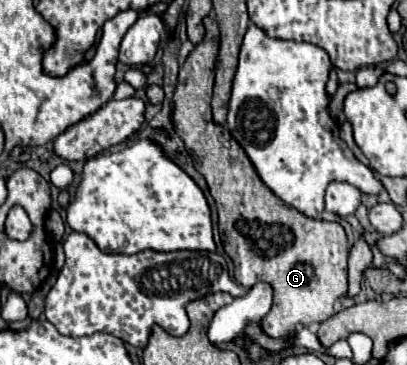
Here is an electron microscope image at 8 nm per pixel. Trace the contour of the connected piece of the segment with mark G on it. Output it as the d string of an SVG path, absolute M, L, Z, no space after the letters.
M212 17L204 19L204 27L204 41L194 47L186 63L180 67L172 111L174 129L184 141L190 157L198 161L196 169L204 175L210 195L216 201L220 229L226 237L226 253L232 257L236 267L234 279L244 287L252 287L258 281L272 285L274 301L270 311L262 317L260 327L270 337L286 337L310 323L320 323L332 317L334 303L346 295L346 233L338 223L308 219L294 207L282 203L262 183L244 149L230 137L230 131L210 119L210 95L220 31Z

